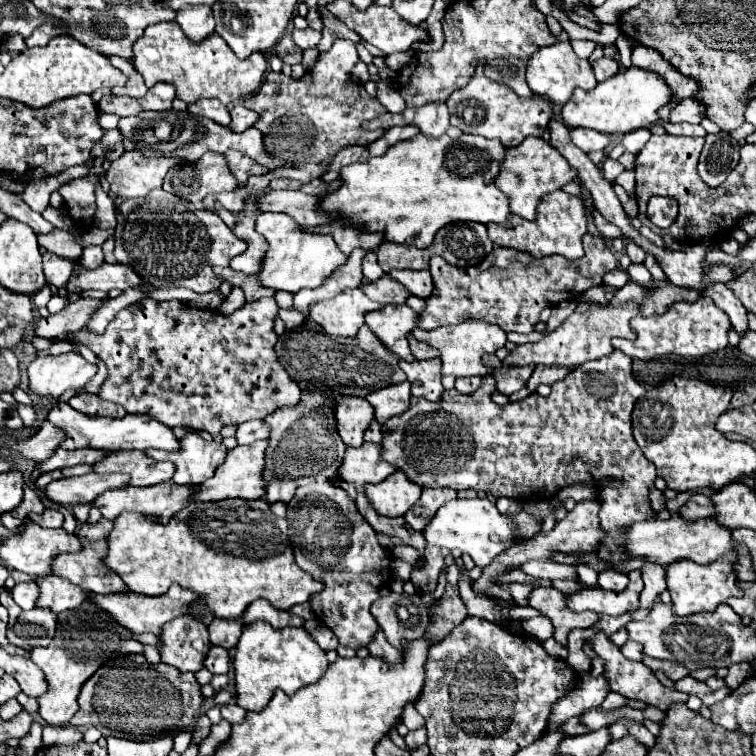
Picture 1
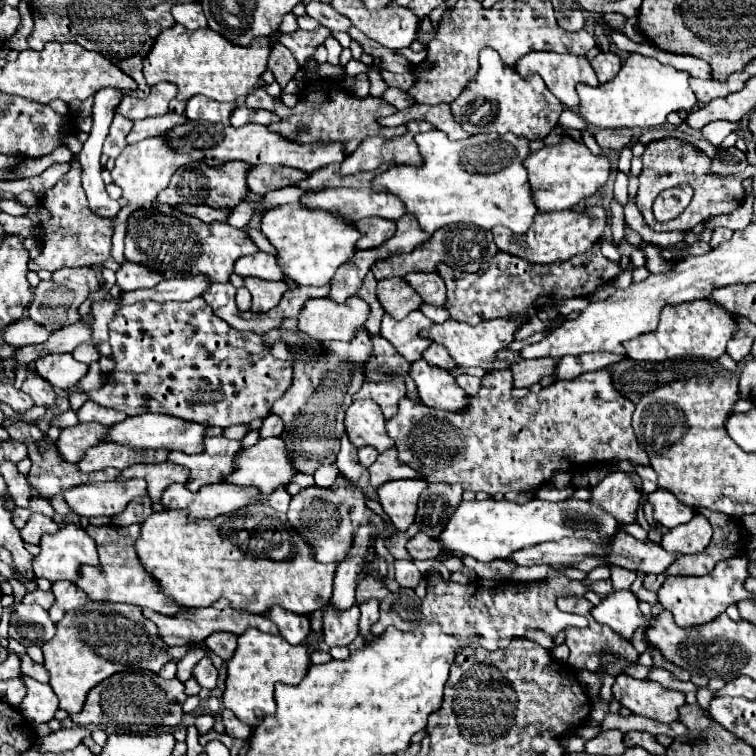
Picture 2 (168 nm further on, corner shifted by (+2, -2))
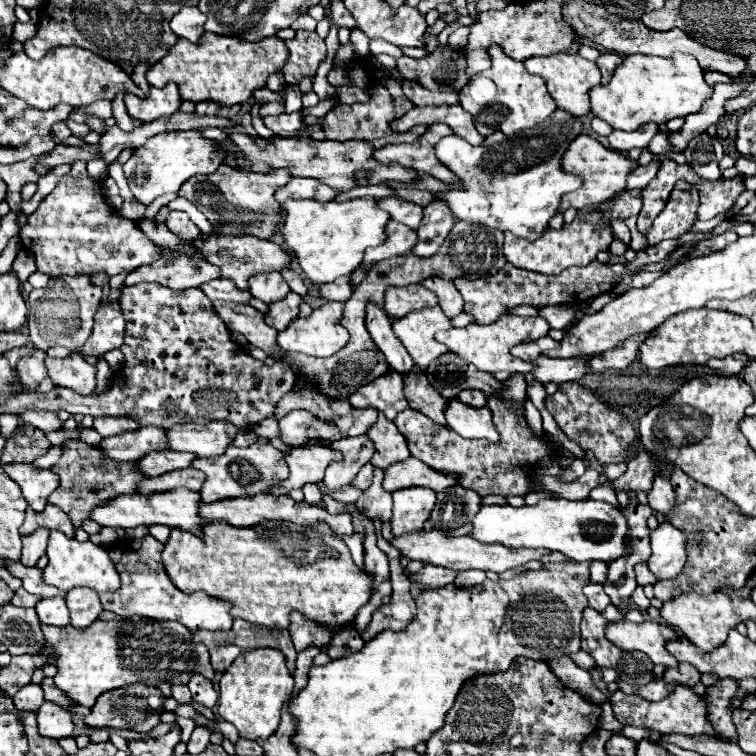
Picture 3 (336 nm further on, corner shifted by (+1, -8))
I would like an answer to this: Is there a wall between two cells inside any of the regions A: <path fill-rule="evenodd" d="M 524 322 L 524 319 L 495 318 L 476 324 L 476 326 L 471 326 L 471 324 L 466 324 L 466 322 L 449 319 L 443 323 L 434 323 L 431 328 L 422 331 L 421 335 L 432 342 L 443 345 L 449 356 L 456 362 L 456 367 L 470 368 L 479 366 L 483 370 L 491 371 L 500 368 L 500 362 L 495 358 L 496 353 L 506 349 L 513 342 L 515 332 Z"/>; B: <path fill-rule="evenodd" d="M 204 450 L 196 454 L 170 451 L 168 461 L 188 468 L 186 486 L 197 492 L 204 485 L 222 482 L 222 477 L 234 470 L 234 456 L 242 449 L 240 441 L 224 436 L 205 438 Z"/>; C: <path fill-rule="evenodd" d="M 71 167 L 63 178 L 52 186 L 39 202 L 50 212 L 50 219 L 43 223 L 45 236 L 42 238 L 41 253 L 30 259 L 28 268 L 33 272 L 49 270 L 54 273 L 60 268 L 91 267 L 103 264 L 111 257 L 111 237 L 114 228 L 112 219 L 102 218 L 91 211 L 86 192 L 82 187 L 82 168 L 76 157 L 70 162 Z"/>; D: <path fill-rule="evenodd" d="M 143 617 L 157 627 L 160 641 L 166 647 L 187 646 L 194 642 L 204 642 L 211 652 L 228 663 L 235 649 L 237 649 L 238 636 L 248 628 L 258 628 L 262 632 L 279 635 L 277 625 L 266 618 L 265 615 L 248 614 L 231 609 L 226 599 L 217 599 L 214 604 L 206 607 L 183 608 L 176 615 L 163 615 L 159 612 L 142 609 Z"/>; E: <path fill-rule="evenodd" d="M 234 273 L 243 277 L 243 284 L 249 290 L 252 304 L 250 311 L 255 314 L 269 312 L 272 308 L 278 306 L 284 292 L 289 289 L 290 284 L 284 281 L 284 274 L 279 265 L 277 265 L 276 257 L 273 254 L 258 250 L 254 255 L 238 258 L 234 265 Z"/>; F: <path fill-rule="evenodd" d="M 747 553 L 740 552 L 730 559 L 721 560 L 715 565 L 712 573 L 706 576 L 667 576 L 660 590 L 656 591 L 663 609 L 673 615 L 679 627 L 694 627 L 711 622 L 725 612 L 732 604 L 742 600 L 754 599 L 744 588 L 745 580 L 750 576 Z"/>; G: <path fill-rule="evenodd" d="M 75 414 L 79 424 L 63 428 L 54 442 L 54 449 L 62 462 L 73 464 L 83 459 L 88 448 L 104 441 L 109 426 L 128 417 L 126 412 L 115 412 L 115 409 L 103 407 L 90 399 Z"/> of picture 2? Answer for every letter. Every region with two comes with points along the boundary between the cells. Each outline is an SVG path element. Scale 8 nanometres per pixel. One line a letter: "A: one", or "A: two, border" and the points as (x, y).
A: one
B: one
C: one
D: two, border (237, 636), (231, 631), (219, 630), (213, 631), (202, 641)
E: two, border (243, 277), (250, 275), (261, 279), (283, 280)
F: one
G: two, border (79, 423), (94, 421), (108, 426)

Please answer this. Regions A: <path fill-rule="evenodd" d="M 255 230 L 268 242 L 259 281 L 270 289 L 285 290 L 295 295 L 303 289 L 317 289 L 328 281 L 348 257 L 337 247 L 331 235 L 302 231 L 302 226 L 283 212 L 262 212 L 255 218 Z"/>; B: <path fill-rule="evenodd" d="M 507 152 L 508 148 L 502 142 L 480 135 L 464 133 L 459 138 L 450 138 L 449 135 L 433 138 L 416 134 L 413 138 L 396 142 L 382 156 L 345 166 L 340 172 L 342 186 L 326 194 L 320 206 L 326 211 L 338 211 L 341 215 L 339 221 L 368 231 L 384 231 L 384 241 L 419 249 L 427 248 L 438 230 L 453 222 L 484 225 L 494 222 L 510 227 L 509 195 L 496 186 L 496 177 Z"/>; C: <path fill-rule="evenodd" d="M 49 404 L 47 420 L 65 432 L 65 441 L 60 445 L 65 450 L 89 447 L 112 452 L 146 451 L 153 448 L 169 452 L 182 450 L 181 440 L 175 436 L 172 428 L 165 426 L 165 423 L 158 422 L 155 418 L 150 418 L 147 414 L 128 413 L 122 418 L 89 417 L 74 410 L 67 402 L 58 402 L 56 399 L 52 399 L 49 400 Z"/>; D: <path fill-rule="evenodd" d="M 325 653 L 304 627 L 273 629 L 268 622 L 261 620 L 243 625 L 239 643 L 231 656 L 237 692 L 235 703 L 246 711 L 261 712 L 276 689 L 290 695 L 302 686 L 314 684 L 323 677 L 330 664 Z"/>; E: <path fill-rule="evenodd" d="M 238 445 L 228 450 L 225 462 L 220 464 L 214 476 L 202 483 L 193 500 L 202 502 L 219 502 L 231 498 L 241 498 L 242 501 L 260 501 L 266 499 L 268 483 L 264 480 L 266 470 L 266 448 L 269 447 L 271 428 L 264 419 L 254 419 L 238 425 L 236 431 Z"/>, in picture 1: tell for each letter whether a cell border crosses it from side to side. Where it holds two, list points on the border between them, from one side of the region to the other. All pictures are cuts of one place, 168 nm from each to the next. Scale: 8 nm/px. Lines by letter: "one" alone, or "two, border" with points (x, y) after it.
A: one
B: one
C: one
D: one
E: two, border (267, 439), (258, 439), (247, 444), (238, 445)

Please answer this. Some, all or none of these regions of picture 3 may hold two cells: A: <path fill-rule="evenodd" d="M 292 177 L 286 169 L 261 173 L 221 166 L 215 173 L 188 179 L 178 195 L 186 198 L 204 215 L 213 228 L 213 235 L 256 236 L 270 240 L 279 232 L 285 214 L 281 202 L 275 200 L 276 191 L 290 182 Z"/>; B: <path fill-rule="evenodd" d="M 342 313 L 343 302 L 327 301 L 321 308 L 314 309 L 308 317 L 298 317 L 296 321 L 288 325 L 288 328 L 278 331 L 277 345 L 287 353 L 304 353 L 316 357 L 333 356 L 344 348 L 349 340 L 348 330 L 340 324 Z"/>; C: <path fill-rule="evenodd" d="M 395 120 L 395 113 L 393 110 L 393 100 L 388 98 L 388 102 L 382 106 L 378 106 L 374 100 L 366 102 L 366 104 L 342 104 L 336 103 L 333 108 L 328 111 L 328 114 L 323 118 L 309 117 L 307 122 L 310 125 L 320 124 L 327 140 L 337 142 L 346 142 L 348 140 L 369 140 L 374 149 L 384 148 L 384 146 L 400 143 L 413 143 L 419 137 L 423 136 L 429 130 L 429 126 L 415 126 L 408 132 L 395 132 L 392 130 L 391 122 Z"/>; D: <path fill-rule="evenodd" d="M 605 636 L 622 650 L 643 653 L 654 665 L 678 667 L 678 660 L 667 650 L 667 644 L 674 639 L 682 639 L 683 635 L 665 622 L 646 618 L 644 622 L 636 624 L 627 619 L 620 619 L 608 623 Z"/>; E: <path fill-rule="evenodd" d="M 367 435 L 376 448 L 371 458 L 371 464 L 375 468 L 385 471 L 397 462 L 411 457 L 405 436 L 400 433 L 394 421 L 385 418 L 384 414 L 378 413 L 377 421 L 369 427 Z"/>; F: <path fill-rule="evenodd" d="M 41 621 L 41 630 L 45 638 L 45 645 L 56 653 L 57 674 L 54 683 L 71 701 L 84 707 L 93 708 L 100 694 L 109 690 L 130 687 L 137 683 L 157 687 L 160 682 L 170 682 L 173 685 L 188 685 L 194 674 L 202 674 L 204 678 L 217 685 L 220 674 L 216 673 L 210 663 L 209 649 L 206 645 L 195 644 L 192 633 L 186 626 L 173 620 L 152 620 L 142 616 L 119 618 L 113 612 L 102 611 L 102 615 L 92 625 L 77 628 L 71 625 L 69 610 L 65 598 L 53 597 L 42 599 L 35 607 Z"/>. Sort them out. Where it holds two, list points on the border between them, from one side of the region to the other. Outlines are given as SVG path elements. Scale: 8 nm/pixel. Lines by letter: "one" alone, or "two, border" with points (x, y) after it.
A: one
B: one
C: one
D: one
E: one
F: two, border (41, 623), (56, 626), (70, 625)

